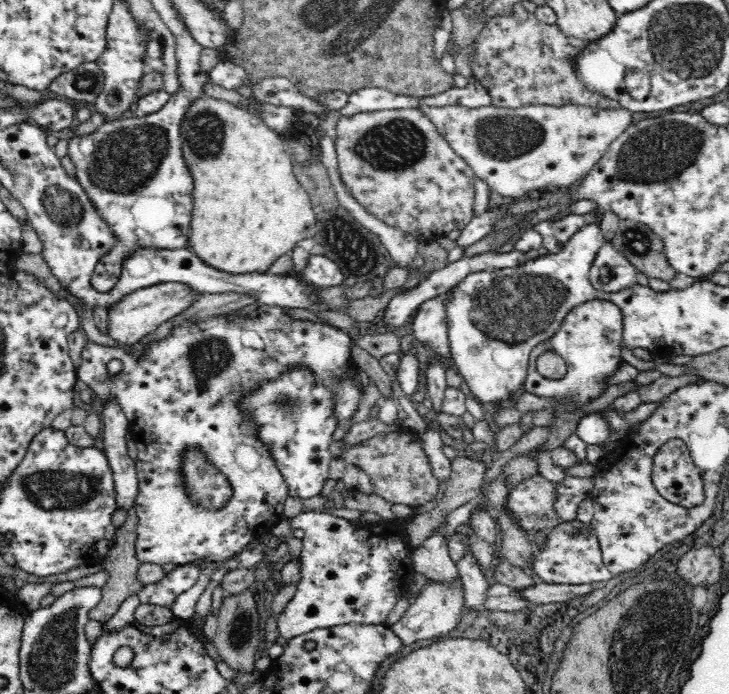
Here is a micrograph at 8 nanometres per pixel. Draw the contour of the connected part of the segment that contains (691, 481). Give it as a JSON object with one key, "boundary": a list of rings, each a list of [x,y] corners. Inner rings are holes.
{"boundary":[[[680,438],[664,442],[652,462],[652,480],[661,496],[679,506],[704,502],[701,470]]]}

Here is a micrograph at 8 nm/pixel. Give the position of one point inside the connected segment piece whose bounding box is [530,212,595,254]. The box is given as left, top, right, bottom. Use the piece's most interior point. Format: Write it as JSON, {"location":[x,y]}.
{"location":[555,233]}

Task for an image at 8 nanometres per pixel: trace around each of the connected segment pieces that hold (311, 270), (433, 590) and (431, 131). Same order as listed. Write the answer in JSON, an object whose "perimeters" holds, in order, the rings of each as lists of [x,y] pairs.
{"perimeters":[[[[310,255],[303,268],[303,278],[315,286],[344,285],[344,275],[338,265],[324,255]]],[[[459,578],[448,582],[448,584],[428,580],[424,584],[420,596],[411,600],[411,605],[407,608],[402,618],[391,627],[388,626],[388,628],[392,629],[405,645],[418,642],[418,640],[430,640],[430,638],[446,636],[458,626],[458,622],[462,618],[462,608],[464,608],[462,587]]],[[[420,109],[374,110],[358,112],[338,119],[334,147],[340,169],[340,180],[348,193],[366,207],[378,220],[408,232],[414,237],[443,236],[451,230],[462,230],[474,216],[474,181],[476,173],[448,145],[436,125]]]]}

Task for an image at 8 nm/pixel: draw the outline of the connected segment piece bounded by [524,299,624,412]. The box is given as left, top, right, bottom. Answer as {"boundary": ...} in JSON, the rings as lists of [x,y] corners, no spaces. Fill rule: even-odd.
{"boundary":[[[591,300],[572,308],[556,334],[546,342],[535,346],[530,353],[527,376],[524,382],[526,393],[544,399],[566,399],[566,412],[574,412],[584,404],[590,404],[607,390],[607,380],[610,380],[624,362],[620,355],[620,344],[623,342],[623,314],[613,303],[607,300]],[[546,351],[555,352],[567,362],[568,373],[561,380],[550,380],[540,376],[536,361],[540,354]]]}

